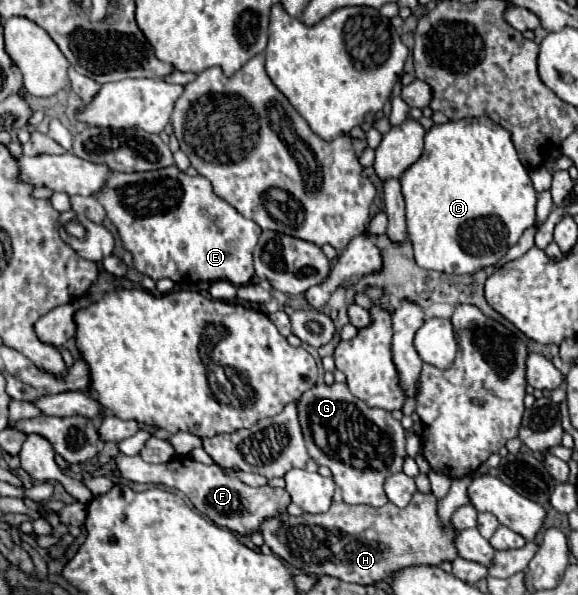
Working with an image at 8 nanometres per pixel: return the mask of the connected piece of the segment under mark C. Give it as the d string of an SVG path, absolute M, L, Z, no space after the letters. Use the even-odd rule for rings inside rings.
M463 118L463 120L449 120L445 124L435 124L425 134L425 150L423 150L421 158L415 164L411 164L401 174L399 180L401 180L401 192L405 198L405 206L407 206L407 230L409 230L409 240L415 248L415 260L421 268L427 268L427 270L437 270L437 272L445 272L445 274L471 274L471 272L477 272L485 266L497 266L501 262L501 258L507 254L507 250L511 246L515 246L517 240L521 238L521 234L527 228L531 228L535 222L537 192L531 184L527 170L519 162L519 156L515 152L513 142L511 142L511 134L503 126L495 124L491 118Z

